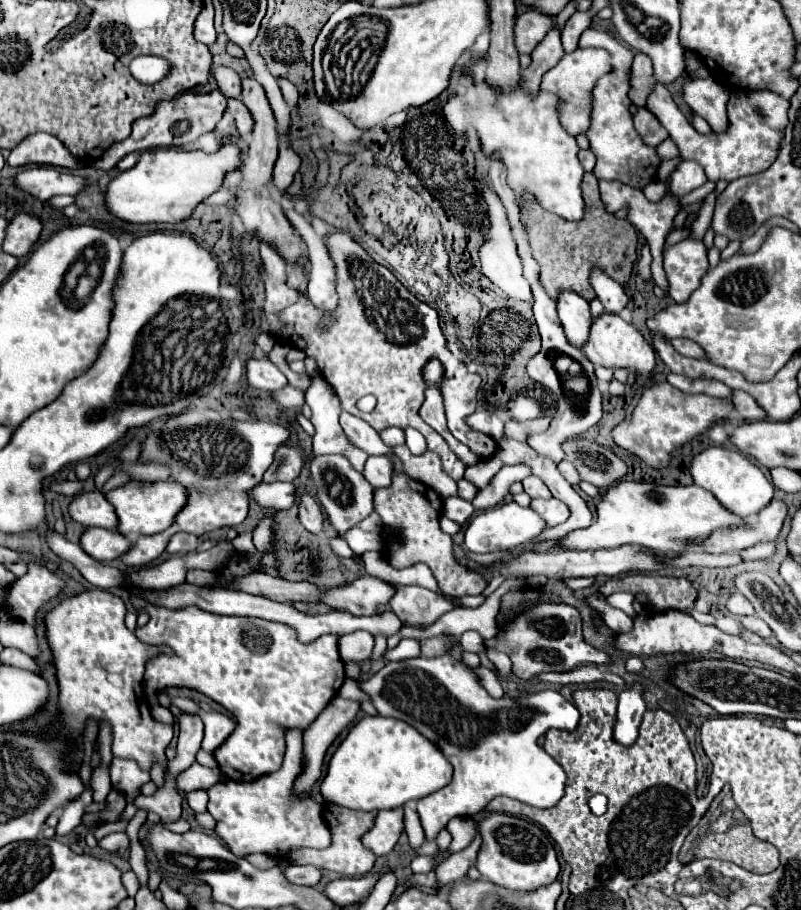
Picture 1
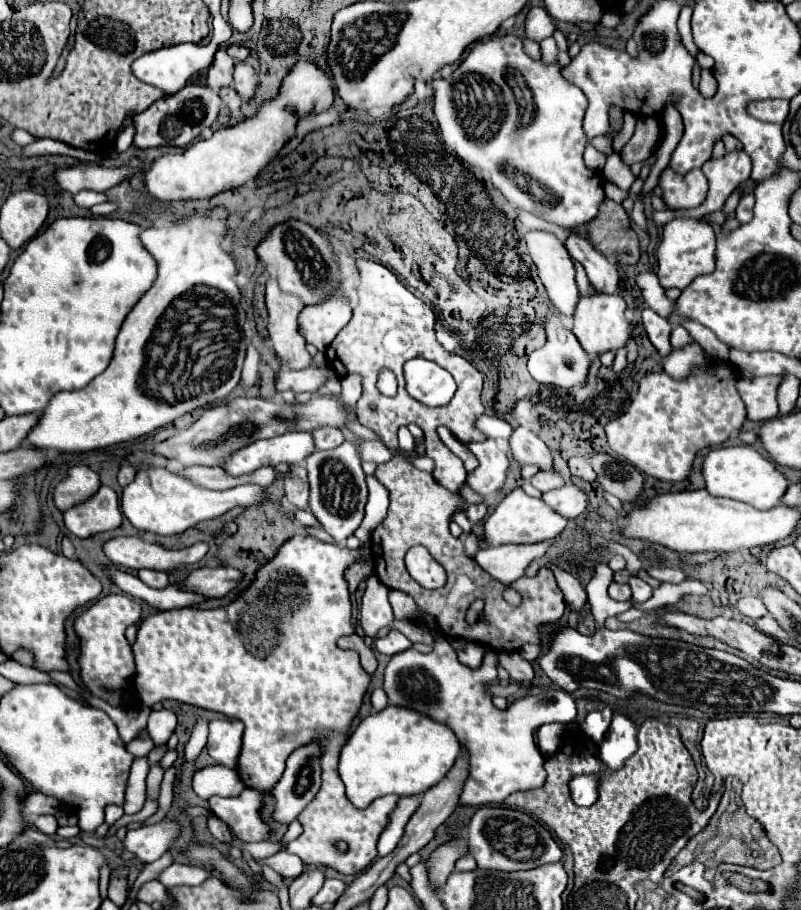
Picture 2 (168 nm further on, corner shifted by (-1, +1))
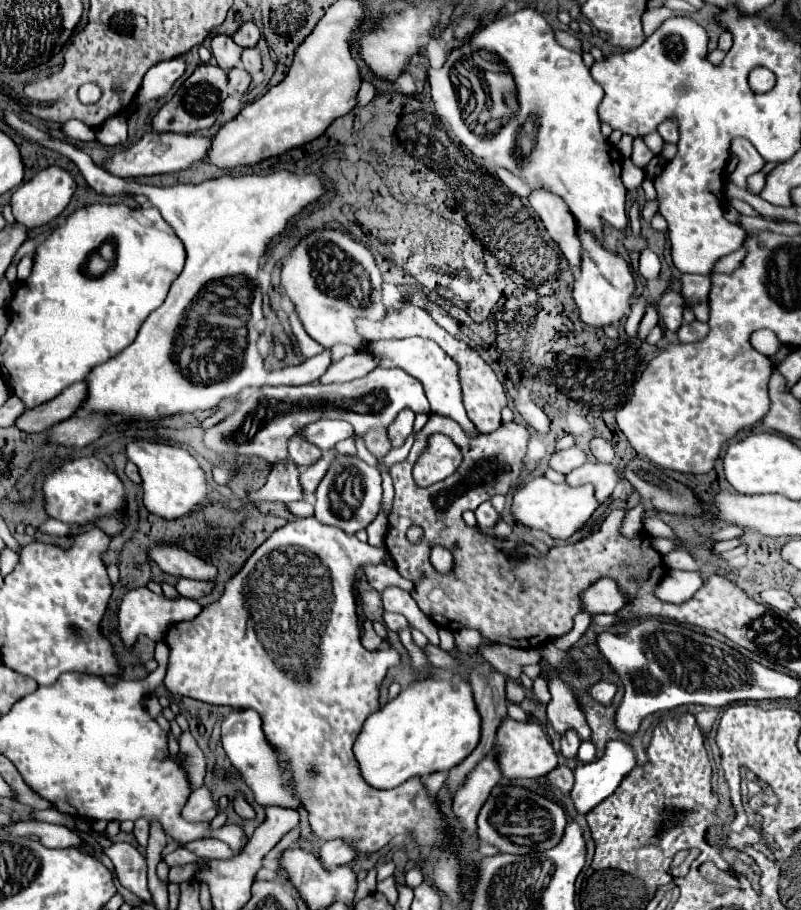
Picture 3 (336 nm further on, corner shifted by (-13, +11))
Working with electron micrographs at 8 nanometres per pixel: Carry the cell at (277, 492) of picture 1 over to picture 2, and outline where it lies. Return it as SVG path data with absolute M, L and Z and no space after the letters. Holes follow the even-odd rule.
M138 468L136 478L122 490L122 512L134 528L160 536L180 534L202 520L216 518L236 506L254 506L262 500L262 486L236 486L224 492L214 492L192 484L188 478L170 472L168 468Z

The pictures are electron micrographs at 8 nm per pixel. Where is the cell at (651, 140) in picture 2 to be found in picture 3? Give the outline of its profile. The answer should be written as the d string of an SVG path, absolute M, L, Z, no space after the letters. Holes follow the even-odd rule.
M642 136L634 138L634 146L632 146L632 156L630 156L630 160L632 160L636 166L646 168L652 158L654 158L654 154L652 154L650 148L644 144L644 138L642 138Z

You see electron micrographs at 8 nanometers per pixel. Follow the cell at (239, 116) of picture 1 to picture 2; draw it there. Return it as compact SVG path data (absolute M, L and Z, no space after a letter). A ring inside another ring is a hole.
M222 88L218 94L220 94L220 98L222 98L224 106L228 106L232 112L240 110L242 100L240 100L240 96L238 96L238 92L236 92L234 88Z

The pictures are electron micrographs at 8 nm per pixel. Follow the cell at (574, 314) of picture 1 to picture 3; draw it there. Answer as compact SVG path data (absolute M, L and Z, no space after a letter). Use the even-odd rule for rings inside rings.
M540 188L530 194L528 204L536 212L536 216L542 220L550 238L562 250L562 254L566 256L572 270L578 274L578 268L582 262L582 242L578 236L576 220L570 214L570 210L566 208L564 200L560 196L554 196L552 192Z

